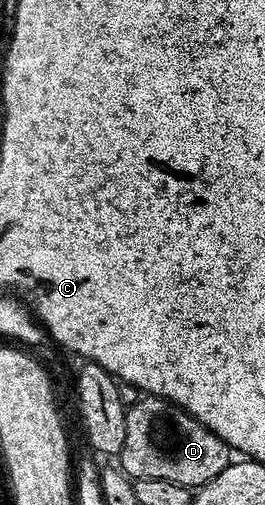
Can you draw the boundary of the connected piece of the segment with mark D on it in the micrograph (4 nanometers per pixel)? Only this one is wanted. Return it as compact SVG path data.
M144 394L126 410L124 419L126 440L118 455L118 466L133 480L170 480L178 488L199 488L228 467L228 445L213 430L203 426L193 414L188 414L182 407L164 398Z

